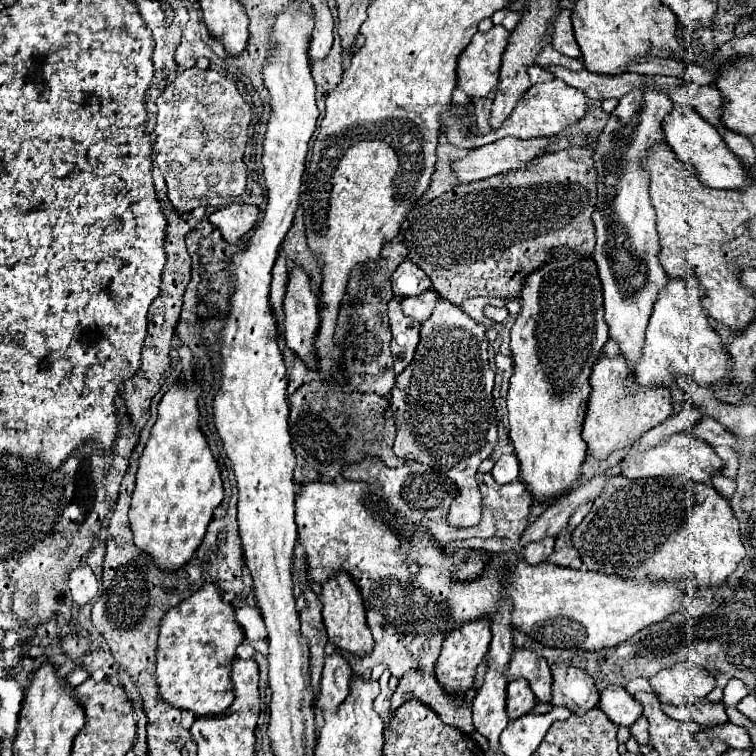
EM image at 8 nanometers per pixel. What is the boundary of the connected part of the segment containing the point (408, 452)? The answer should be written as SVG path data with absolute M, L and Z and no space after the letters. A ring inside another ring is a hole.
M440 299L432 317L422 323L414 361L398 375L392 389L392 411L398 429L394 453L402 459L426 463L450 477L460 493L450 507L448 523L454 527L474 527L482 513L482 495L474 475L480 463L494 451L498 423L488 413L472 417L466 409L458 409L462 397L450 389L450 381L494 381L494 371L488 365L484 325L476 323L450 301Z

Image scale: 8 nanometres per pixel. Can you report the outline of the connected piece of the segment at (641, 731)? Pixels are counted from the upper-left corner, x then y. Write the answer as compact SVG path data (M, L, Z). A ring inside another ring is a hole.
M640 717L640 719L630 727L630 737L634 737L634 739L638 741L638 745L648 745L648 743L650 743L646 717Z

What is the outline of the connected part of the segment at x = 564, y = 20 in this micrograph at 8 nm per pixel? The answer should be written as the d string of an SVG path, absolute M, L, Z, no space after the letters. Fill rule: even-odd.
M564 15L558 19L556 29L554 29L554 45L558 47L556 51L566 55L566 57L580 57L580 47L574 39L574 31L572 31L572 21L570 15ZM570 47L570 49L568 49Z

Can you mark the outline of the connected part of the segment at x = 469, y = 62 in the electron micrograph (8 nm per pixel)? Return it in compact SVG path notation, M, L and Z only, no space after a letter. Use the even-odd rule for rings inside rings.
M494 25L488 33L476 33L458 59L458 87L468 97L486 97L498 85L500 59L510 31Z

